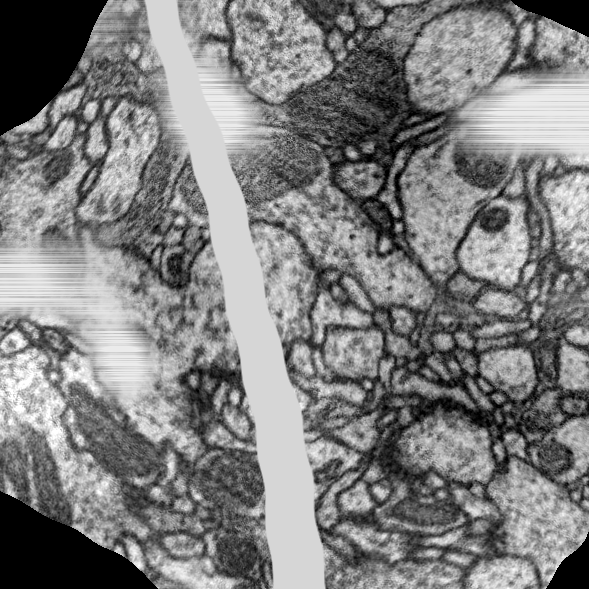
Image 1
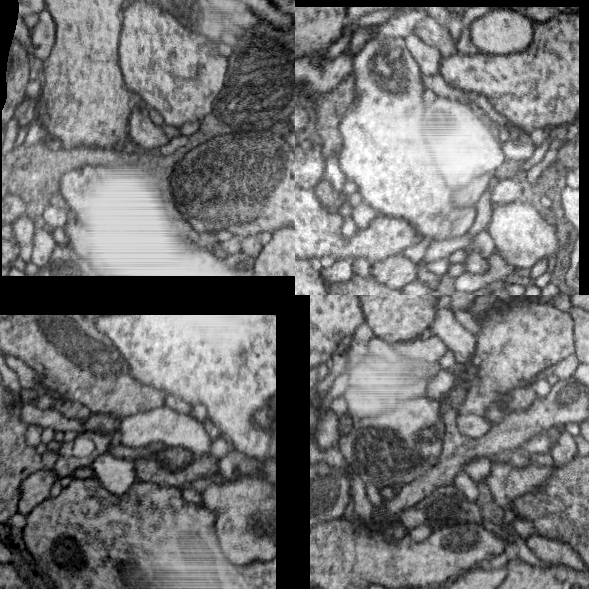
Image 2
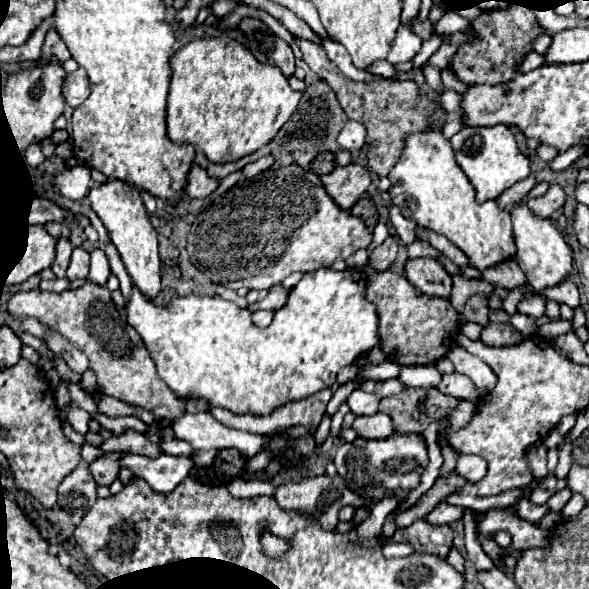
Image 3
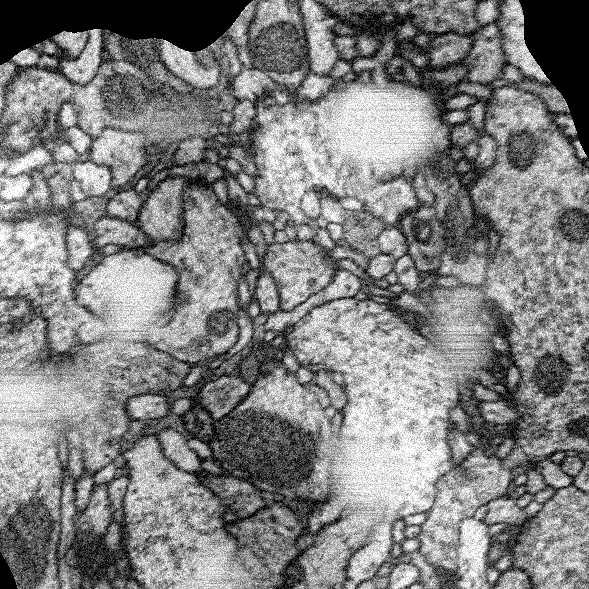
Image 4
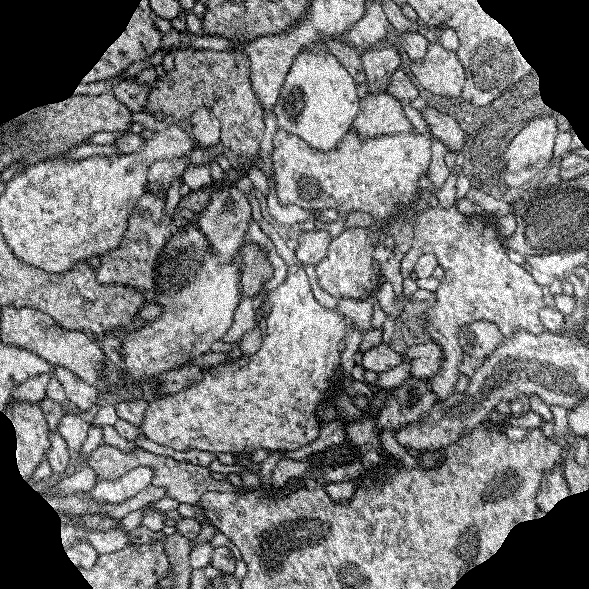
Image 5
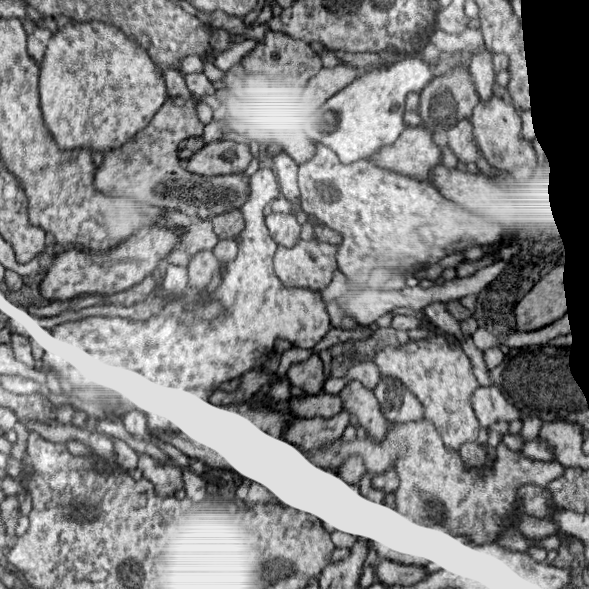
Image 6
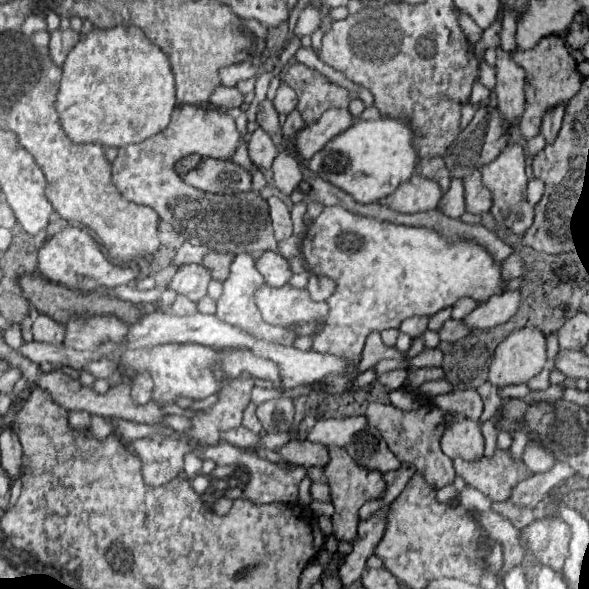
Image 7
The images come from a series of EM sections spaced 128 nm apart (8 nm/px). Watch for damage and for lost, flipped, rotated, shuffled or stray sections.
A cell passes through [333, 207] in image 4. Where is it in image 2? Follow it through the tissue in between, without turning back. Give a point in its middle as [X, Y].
[431, 350]

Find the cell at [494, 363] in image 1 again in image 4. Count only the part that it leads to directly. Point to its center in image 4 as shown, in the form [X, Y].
[161, 218]

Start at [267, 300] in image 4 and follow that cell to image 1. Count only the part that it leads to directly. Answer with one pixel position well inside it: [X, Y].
[404, 321]

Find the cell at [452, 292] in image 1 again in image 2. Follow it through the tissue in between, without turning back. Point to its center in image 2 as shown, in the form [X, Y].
[469, 195]

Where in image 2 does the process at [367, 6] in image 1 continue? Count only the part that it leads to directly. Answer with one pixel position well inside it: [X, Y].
[237, 12]

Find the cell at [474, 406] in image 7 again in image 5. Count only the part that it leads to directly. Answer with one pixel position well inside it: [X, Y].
[507, 225]

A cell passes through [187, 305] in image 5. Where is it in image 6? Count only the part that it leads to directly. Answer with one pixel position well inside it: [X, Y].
[73, 274]

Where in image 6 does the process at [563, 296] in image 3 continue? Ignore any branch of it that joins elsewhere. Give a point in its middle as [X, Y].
[476, 192]

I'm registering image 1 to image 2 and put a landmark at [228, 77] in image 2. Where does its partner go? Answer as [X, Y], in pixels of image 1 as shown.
[328, 91]

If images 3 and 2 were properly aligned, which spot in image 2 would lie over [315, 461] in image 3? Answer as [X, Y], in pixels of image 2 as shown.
[319, 439]

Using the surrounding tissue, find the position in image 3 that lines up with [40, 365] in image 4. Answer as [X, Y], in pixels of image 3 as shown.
[441, 73]

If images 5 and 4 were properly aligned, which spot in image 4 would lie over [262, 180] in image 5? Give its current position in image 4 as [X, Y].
[206, 360]

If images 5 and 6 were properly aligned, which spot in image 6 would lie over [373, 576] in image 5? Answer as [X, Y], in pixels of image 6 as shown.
[148, 579]

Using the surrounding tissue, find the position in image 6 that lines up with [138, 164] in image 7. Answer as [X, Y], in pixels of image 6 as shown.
[128, 164]

